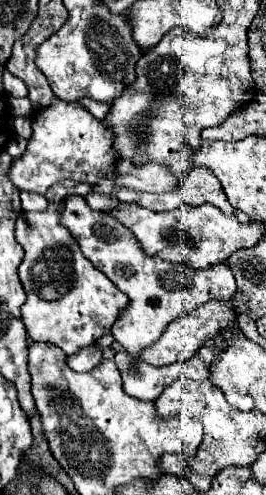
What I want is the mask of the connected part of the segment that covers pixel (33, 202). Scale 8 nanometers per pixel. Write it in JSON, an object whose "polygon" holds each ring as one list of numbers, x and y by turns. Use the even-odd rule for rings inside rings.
{"polygon":[[21,193,21,209,23,211,45,211,47,209,47,199,41,197,41,195,35,195,35,193]]}

